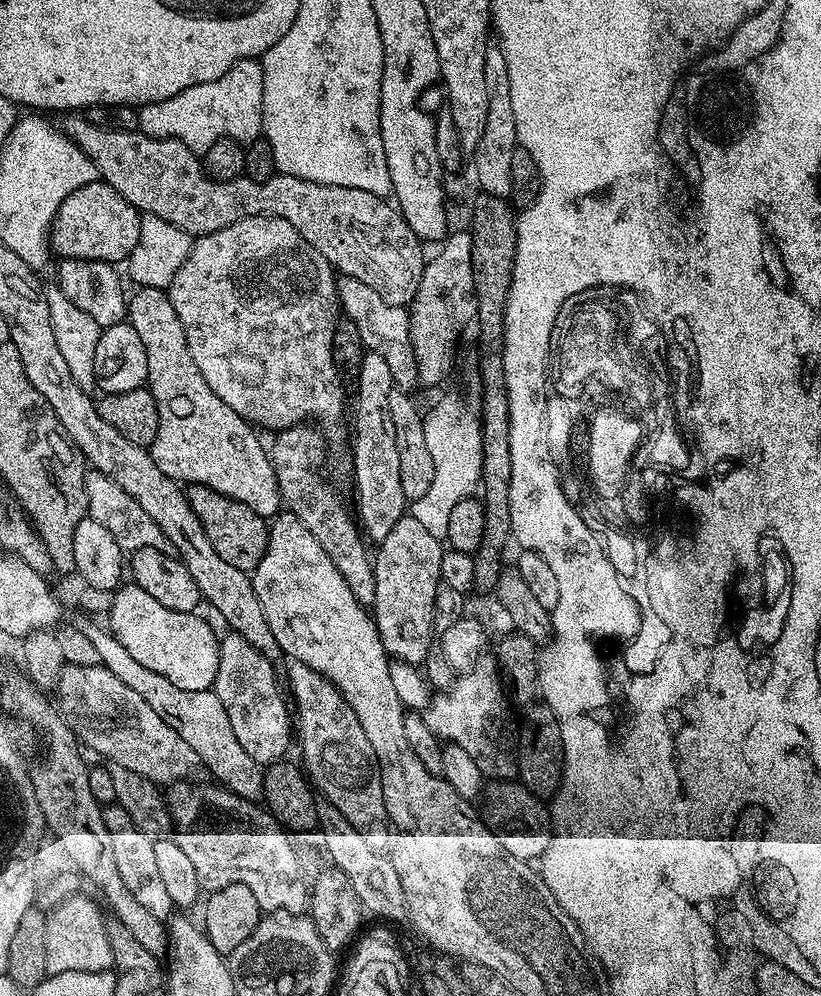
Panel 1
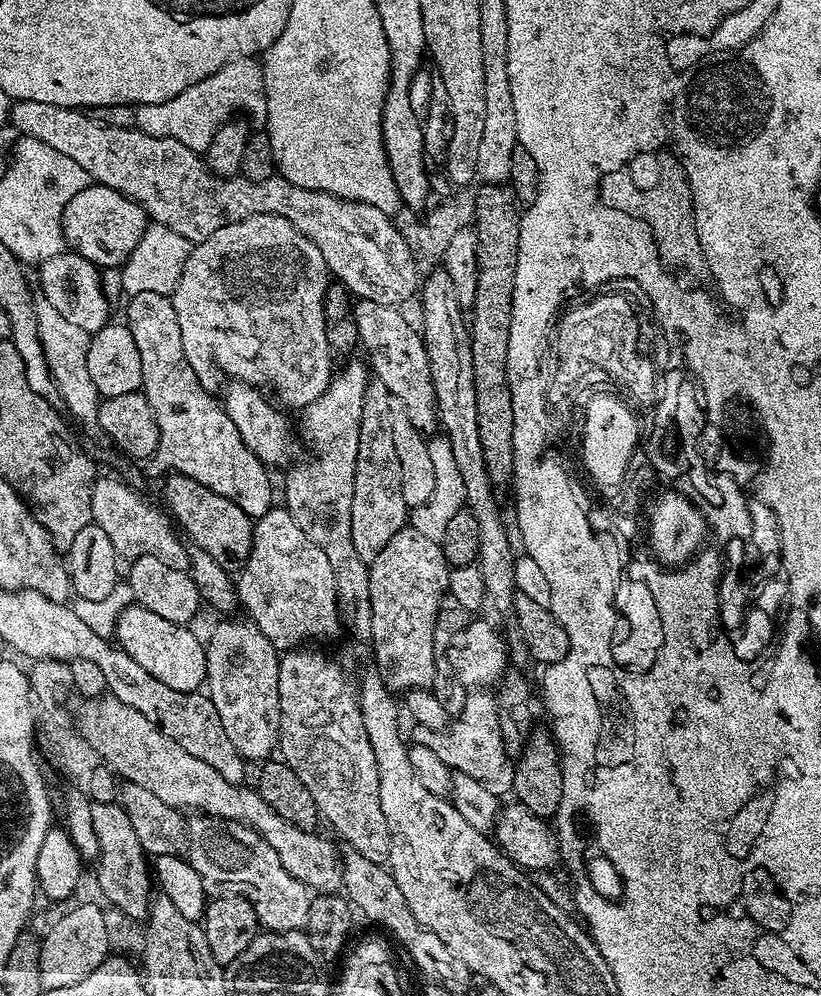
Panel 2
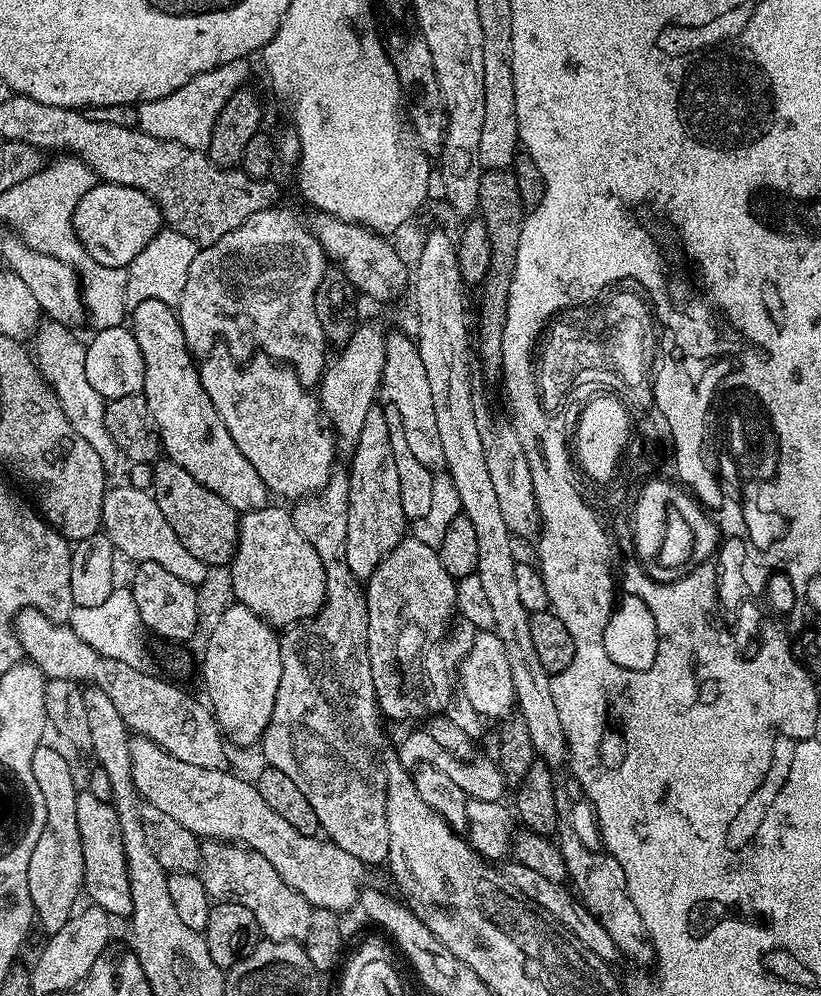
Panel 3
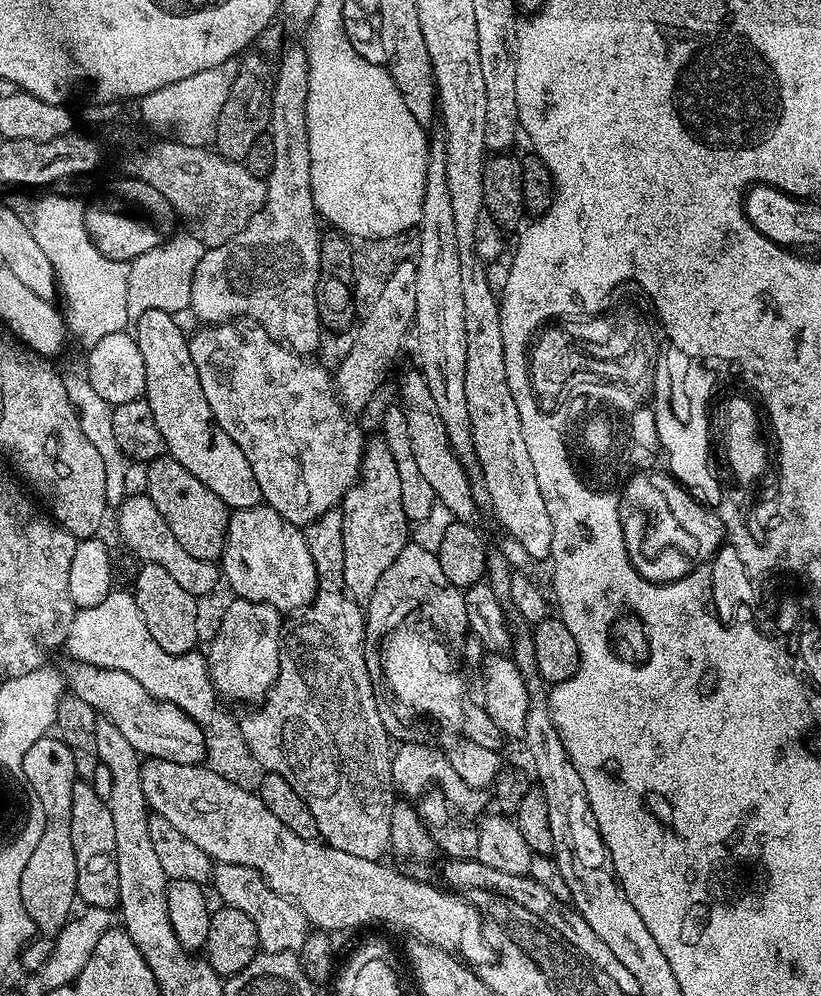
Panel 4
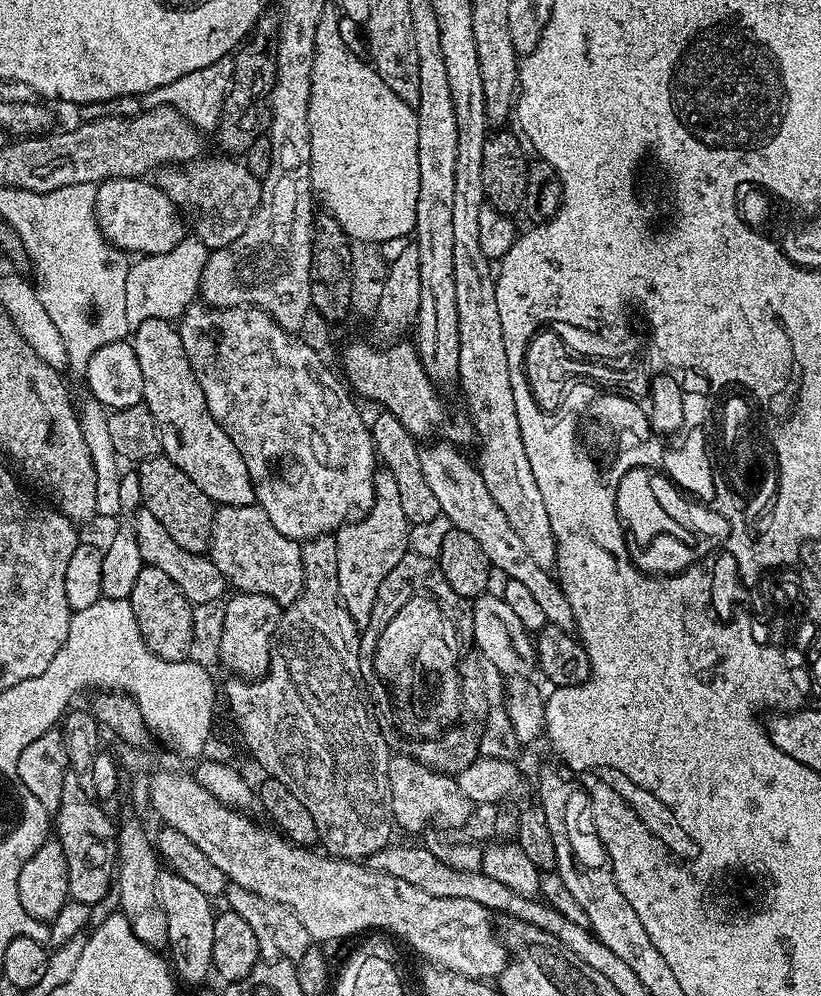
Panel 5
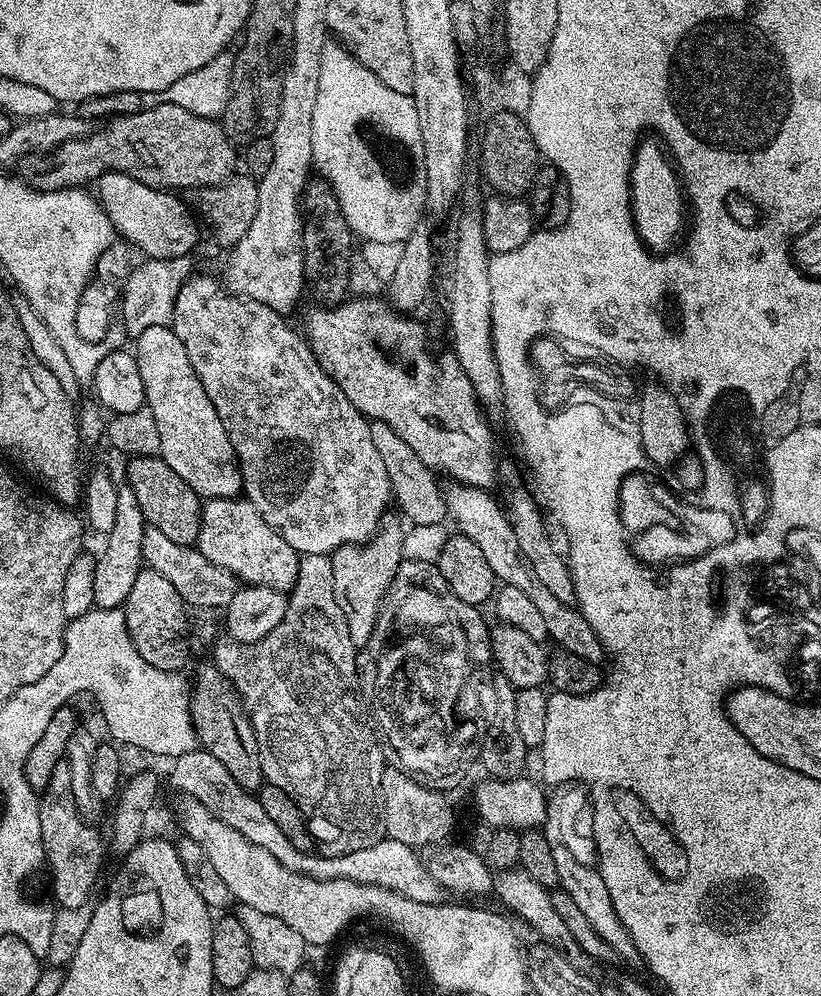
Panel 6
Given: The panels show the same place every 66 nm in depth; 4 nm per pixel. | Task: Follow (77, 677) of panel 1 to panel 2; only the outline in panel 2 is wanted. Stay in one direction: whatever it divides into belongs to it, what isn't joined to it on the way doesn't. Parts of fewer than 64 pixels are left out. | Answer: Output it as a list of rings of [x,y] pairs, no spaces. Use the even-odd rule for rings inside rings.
[[[108,694],[103,698],[89,699],[76,712],[80,735],[90,742],[103,763],[116,773],[121,781],[151,790],[166,806],[181,810],[197,808],[208,816],[217,816],[220,822],[246,824],[278,854],[282,866],[294,878],[298,878],[313,893],[336,894],[344,883],[342,856],[328,840],[316,836],[315,831],[303,832],[298,826],[286,822],[261,798],[255,787],[226,782],[214,766],[206,766],[202,758],[194,758],[174,742],[174,738],[162,731],[150,718],[138,714],[134,706],[126,706],[117,696]]]

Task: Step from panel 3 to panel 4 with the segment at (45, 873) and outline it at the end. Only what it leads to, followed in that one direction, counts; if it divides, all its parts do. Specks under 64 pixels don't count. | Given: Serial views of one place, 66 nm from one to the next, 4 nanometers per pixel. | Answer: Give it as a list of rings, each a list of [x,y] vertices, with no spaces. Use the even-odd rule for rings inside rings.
[[[47,736],[38,739],[26,750],[23,759],[23,773],[30,782],[34,794],[38,794],[38,800],[42,805],[44,826],[42,837],[39,838],[37,848],[30,854],[26,867],[22,870],[19,883],[22,904],[31,920],[35,923],[37,933],[46,940],[53,940],[71,919],[74,902],[77,901],[77,859],[74,855],[74,844],[71,841],[71,807],[73,806],[73,788],[77,782],[74,770],[74,758],[71,757],[70,748],[62,743],[59,737]]]

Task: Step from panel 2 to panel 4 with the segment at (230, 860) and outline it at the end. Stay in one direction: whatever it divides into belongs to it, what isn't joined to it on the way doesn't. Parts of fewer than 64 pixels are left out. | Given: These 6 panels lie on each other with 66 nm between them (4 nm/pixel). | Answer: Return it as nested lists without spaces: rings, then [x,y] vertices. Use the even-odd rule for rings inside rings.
[[[217,863],[210,884],[211,887],[216,887],[217,894],[224,899],[221,901],[227,907],[242,910],[242,914],[248,915],[250,922],[254,922],[263,951],[299,953],[310,931],[308,920],[299,904],[286,896],[279,896],[262,876],[252,868],[243,868],[240,864]]]

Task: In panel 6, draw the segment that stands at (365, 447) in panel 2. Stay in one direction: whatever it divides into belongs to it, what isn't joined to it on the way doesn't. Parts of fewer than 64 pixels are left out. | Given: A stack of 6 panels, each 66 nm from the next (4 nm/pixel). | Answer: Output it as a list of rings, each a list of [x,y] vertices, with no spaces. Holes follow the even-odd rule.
[[[381,523],[376,529],[375,536],[363,546],[353,546],[347,544],[338,550],[334,550],[330,555],[332,565],[334,566],[334,598],[338,602],[338,610],[342,610],[346,626],[350,630],[350,638],[357,646],[363,646],[371,636],[371,632],[375,628],[376,619],[380,614],[380,605],[383,602],[387,588],[394,580],[394,576],[398,573],[398,568],[405,560],[402,554],[402,538],[405,529],[399,528],[396,524]]]

